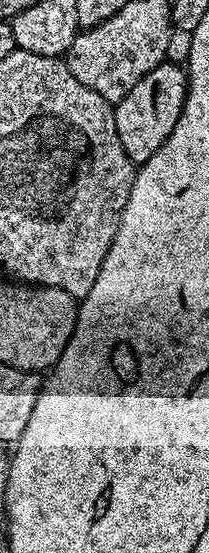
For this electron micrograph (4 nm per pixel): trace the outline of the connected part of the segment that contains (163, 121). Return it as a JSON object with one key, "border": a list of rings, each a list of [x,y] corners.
{"border":[[[172,61],[160,63],[151,73],[147,73],[120,99],[113,108],[115,129],[119,133],[119,141],[123,141],[123,149],[134,165],[146,163],[155,152],[171,137],[171,129],[175,129],[175,121],[183,113],[185,95],[189,91],[189,76],[186,68]]]}

